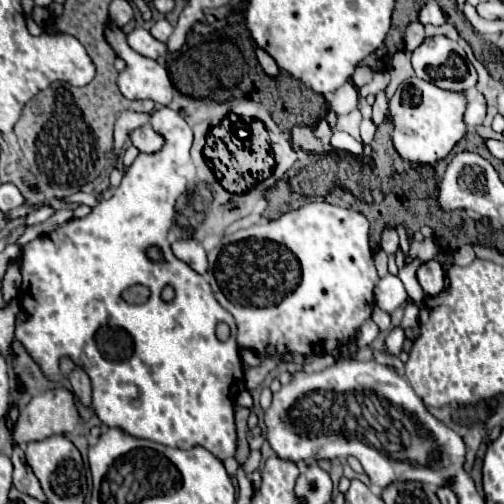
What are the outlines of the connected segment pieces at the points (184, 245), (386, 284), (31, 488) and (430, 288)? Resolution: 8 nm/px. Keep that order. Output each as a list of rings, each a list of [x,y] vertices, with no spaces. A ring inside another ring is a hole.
[[[180,239],[180,241],[172,243],[172,251],[180,261],[184,261],[196,273],[200,273],[200,275],[206,273],[206,267],[208,267],[206,251],[196,239]]]
[[[386,275],[378,281],[374,289],[374,297],[380,309],[384,309],[386,313],[392,313],[396,307],[400,307],[408,299],[408,293],[398,275]]]
[[[14,445],[14,455],[12,455],[12,465],[14,465],[14,487],[22,493],[28,493],[32,495],[34,499],[42,501],[42,503],[48,503],[36,475],[32,473],[32,469],[26,465],[26,459],[24,459],[24,451],[22,447]]]
[[[436,259],[424,263],[418,269],[418,283],[422,285],[426,297],[438,295],[444,289],[444,269],[442,269],[442,265]]]

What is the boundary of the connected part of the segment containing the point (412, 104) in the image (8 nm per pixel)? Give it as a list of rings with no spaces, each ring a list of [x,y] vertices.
[[[418,77],[406,79],[394,93],[390,101],[390,113],[394,123],[394,147],[402,159],[410,163],[430,163],[444,159],[452,147],[464,137],[466,125],[462,121],[466,109],[466,97],[462,93],[442,91],[434,83],[422,81]]]

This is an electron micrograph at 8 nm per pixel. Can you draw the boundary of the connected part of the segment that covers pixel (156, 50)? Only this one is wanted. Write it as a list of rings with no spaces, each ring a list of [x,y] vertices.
[[[136,27],[132,33],[128,33],[128,45],[136,53],[150,57],[150,59],[158,59],[158,57],[164,57],[168,53],[166,43],[154,39],[144,27]]]

